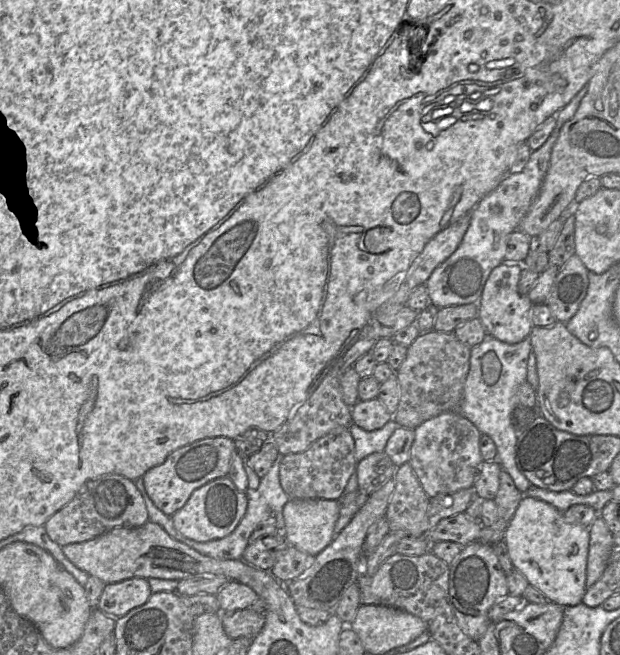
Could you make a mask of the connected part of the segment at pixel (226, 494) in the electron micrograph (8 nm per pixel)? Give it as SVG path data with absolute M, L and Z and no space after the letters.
M229 476L210 481L194 490L186 504L171 516L176 530L197 542L221 539L231 534L247 510L246 493L240 492Z

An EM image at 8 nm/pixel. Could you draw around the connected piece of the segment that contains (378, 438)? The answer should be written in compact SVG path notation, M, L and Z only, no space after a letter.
M394 419L375 431L365 431L356 424L351 424L349 428L355 441L356 464L375 452L384 451L388 440L398 427L400 426Z

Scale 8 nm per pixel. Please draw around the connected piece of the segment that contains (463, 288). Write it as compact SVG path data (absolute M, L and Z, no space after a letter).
M587 84L558 111L556 124L545 143L531 152L522 171L506 175L499 184L484 196L470 213L470 223L455 252L440 264L426 282L430 302L438 308L478 303L491 271L503 263L507 240L518 228L532 202L535 200L549 166L552 147L562 125L576 113L587 93Z

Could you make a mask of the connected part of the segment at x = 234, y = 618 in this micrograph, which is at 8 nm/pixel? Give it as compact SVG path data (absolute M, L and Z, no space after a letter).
M252 609L222 613L222 625L229 638L254 638L263 628L265 617Z

